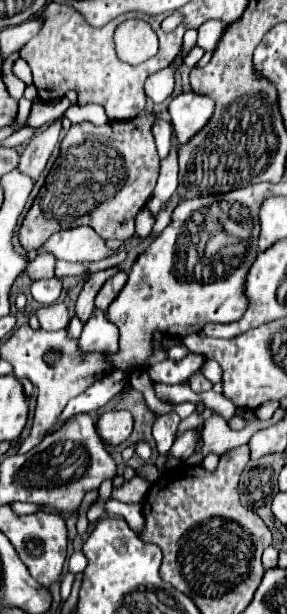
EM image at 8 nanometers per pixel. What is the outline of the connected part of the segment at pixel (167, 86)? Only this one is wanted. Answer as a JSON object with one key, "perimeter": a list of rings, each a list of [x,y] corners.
{"perimeter":[[[169,64],[167,68],[155,72],[153,76],[147,78],[145,96],[153,104],[159,104],[173,94],[173,88],[175,88],[175,68],[173,68],[173,64]]]}

